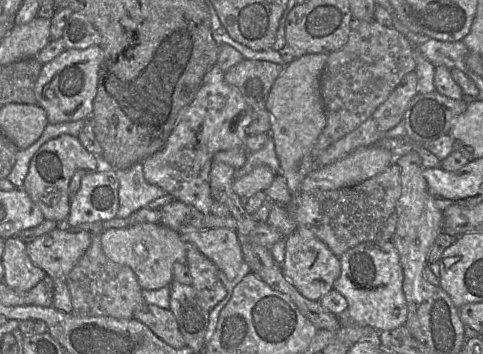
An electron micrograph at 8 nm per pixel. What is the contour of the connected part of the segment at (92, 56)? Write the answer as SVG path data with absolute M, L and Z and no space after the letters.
M91 46L87 49L66 49L43 65L35 85L35 95L37 104L47 114L49 124L74 122L91 117L102 59L101 46Z

